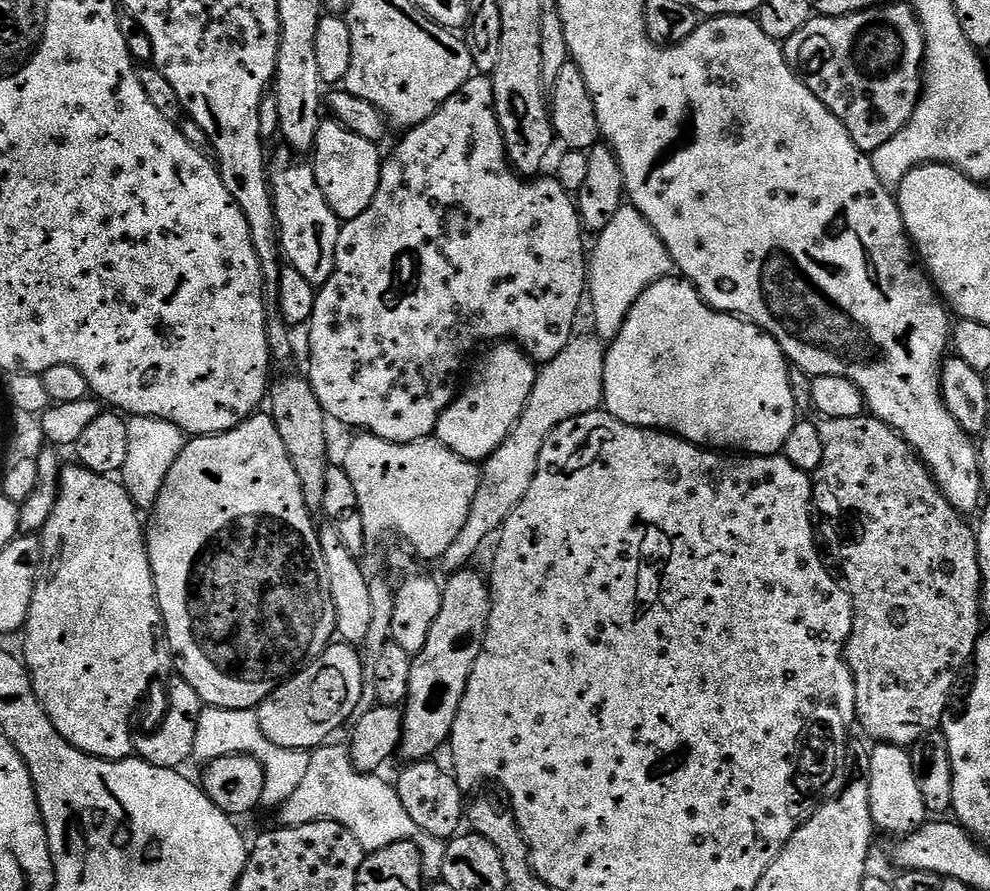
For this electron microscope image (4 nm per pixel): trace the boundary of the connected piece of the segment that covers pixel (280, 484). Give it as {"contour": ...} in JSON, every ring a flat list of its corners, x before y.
{"contour":[[257,414,248,420,243,420,237,428,229,432,219,432,213,436,197,436,189,439,184,445,182,454,178,454,178,462,170,466,170,474,166,474,166,482,162,482,162,490,158,494,158,502,150,509,152,521,146,524,146,543,148,545,148,557,152,567,152,577,156,587,156,601,160,607,160,619,162,621,163,635,168,635,168,648,176,655,176,673,175,675,181,680,190,682,198,694,201,705,209,708,250,708,255,709,261,702,271,694,278,685,284,683,289,676,300,671,305,664,313,661,316,657,323,654,325,648,333,643,336,636,336,619,334,618,334,602,330,602,330,581,326,578,326,561,322,559,322,546,320,545,320,534,318,524,313,513,309,512,302,486,298,482,298,474,294,474,294,466,290,466,290,454,286,454,286,445,282,443,282,437,278,434,278,426,274,426,271,415]]}

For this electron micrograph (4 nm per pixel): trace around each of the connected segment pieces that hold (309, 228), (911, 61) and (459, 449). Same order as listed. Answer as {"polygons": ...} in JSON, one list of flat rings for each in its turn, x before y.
{"polygons":[[[292,164,281,172,273,171,270,176,272,205,276,208,276,226,280,230,280,247,285,261,306,282,317,286,325,284,336,269,338,234,342,222,330,210,322,190,318,186,315,167,308,164]],[[884,2,878,8,867,8,861,12,851,12,845,16,813,15,812,20,806,22,806,26,802,26,802,30,798,30,798,34,794,34,790,39,783,41,782,47,789,66,796,71,800,81,843,122,850,138,854,138,854,142,863,152,870,154,874,150,878,150,878,146,886,146,886,142,890,142,890,138,894,138,894,134,898,134,898,130,902,130,906,126,906,122,910,122,916,104,920,101,920,89,924,86,924,31,920,25,920,19,916,16,916,11,908,3,888,4,888,2]],[[496,342,488,350,473,370,468,385,459,389,456,399,438,418,434,433,435,439,454,450,454,454,473,462,487,460,512,433,530,398,530,390,534,390,538,371,534,361,515,342]]]}

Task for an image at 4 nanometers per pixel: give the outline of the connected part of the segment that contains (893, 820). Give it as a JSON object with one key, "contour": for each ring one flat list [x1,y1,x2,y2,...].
{"contour":[[877,743,876,749,870,752,870,806,872,807,872,822,877,829,884,832,900,832,907,834,919,828,926,820,926,809,922,802,922,794,918,791,918,778,914,778,911,755,901,745]]}

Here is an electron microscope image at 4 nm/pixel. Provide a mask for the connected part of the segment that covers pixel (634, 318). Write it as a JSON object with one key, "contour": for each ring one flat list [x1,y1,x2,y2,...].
{"contour":[[669,274,663,280,654,282,640,295,638,302,626,314,624,324,620,327,620,333,610,341,604,353,604,403,603,407,614,418,618,418,623,424,629,424,635,428,651,428,661,432,671,432,674,436,681,436,692,444,698,444,701,448,709,450,739,450,744,454,754,456,775,456,783,449,786,438,790,438,790,430,794,430,798,419,798,405,792,393,791,374,789,372,790,361,785,356,782,346,770,335,753,324,738,316,732,316,729,312,714,310,700,296,700,291,676,274]]}

